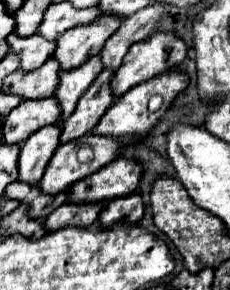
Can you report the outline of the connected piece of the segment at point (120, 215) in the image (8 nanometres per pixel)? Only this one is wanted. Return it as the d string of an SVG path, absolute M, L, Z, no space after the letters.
M128 194L124 198L116 198L116 202L108 202L108 206L100 214L100 226L108 228L120 222L138 222L144 216L144 202L140 194Z

